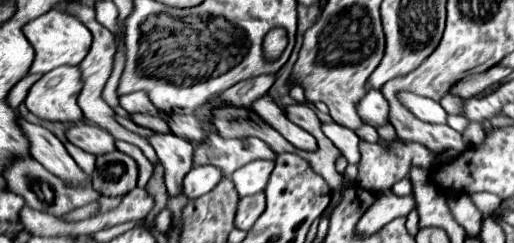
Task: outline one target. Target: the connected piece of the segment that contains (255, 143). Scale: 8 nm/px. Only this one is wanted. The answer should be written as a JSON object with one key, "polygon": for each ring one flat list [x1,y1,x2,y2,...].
{"polygon":[[212,133,204,145,194,149,194,165,214,165,224,177,254,159,276,159,260,139,226,139]]}

